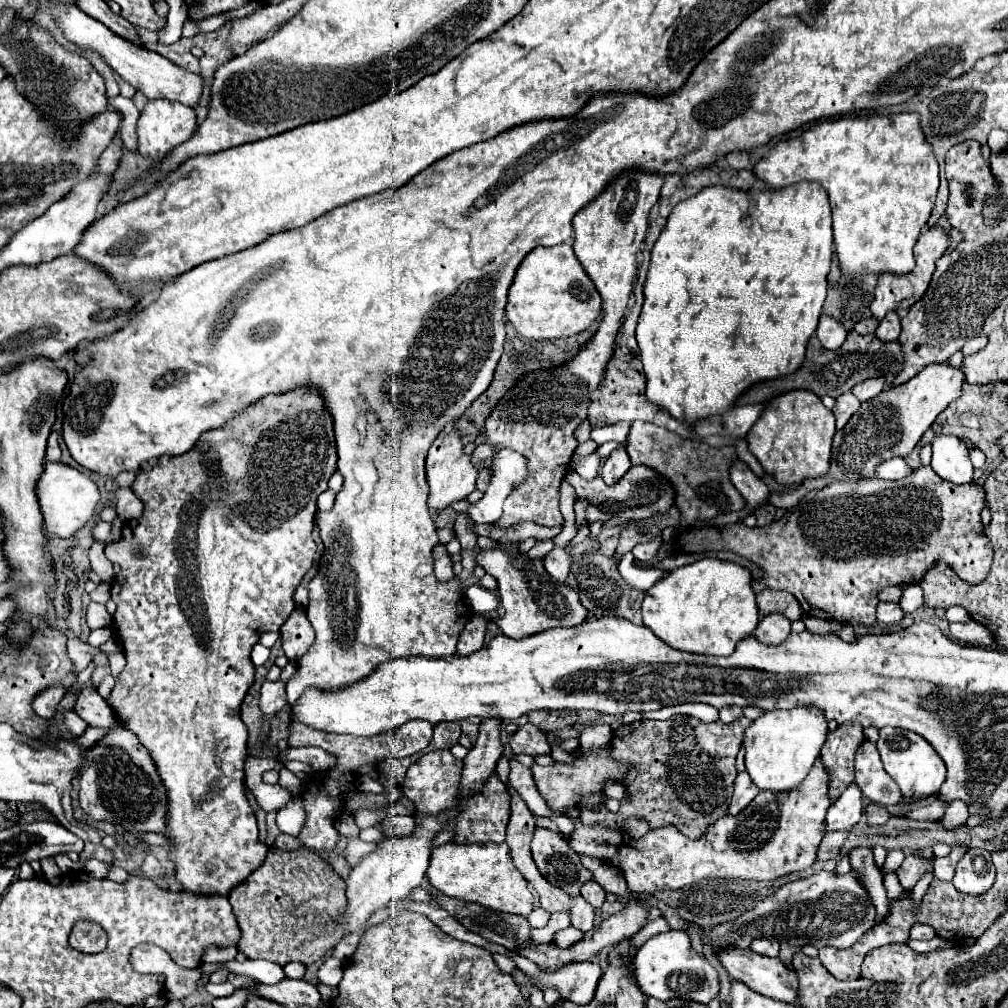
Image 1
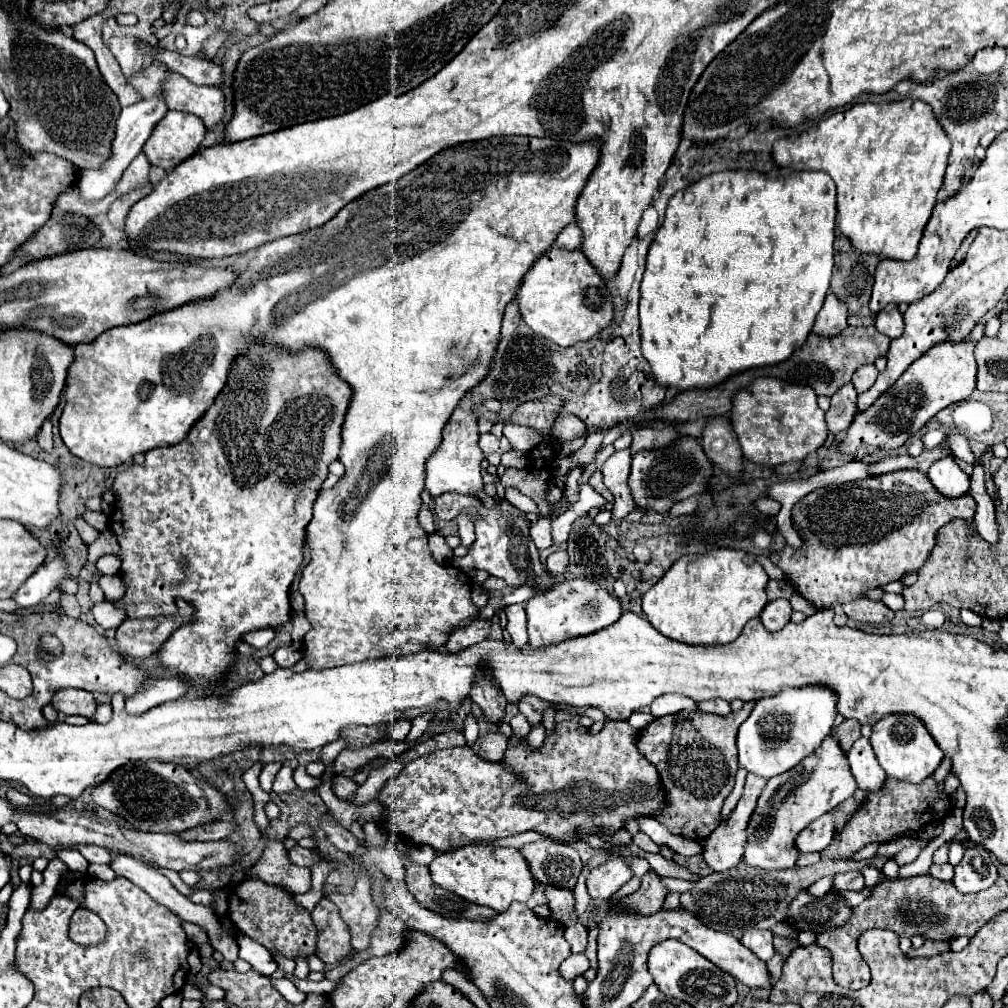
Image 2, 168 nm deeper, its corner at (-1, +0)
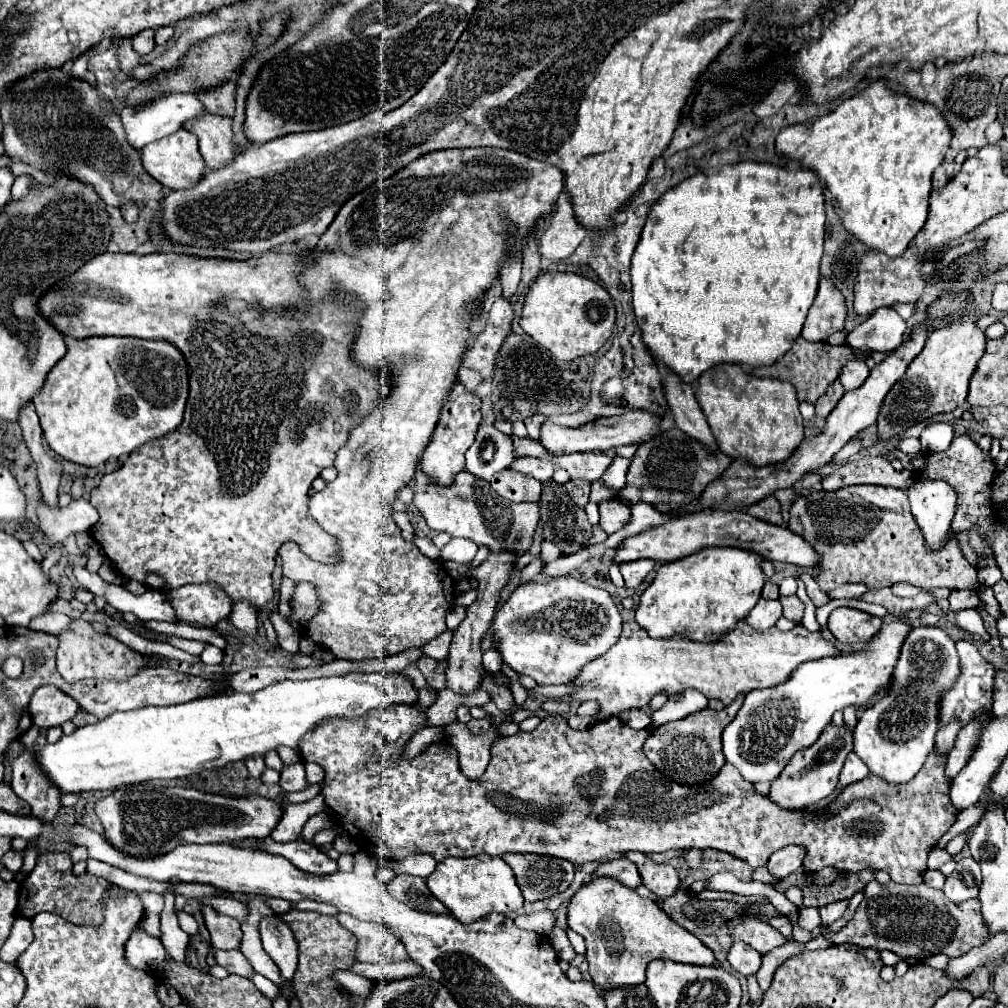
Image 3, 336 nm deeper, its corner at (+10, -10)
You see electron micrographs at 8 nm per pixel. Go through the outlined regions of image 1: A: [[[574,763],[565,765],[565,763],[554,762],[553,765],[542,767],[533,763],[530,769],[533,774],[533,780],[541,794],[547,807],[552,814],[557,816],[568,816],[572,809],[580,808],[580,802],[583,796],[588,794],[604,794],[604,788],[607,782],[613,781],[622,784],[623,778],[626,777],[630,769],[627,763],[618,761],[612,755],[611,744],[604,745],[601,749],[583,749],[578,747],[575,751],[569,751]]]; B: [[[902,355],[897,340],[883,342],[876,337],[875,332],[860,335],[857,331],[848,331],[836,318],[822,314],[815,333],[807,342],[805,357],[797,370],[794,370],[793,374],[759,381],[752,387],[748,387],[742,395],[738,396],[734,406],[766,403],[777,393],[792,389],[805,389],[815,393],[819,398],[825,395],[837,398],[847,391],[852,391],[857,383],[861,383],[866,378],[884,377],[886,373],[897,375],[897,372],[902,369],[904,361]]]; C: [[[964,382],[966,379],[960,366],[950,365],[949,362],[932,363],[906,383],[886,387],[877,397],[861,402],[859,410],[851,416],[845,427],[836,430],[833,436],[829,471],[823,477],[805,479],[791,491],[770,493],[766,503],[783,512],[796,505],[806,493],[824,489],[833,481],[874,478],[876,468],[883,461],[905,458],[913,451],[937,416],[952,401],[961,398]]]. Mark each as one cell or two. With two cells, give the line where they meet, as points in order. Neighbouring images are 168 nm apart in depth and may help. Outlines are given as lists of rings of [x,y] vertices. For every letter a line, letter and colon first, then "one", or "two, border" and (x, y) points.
A: one
B: two, border (848, 331), (843, 342), (834, 349), (825, 348), (814, 333)
C: one

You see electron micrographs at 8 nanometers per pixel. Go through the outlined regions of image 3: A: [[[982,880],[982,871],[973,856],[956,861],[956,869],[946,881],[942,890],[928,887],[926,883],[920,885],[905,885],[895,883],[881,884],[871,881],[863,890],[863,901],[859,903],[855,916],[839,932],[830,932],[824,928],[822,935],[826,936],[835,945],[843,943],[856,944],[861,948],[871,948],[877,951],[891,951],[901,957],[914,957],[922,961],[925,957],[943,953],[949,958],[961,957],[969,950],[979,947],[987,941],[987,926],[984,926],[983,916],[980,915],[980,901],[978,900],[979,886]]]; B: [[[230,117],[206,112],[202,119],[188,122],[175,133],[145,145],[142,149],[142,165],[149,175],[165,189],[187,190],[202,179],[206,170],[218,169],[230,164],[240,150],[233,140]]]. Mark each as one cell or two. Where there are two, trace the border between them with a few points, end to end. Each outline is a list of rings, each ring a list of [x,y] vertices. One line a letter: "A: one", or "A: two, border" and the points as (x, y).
A: two, border (942, 890), (953, 902), (961, 902), (973, 897), (977, 898)
B: two, border (183, 128), (189, 130), (195, 136), (199, 154), (208, 169)

